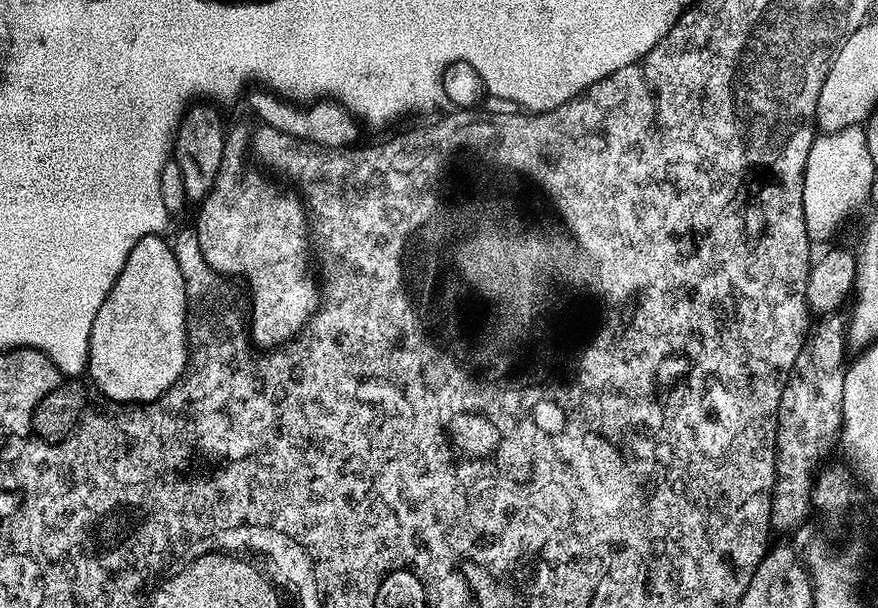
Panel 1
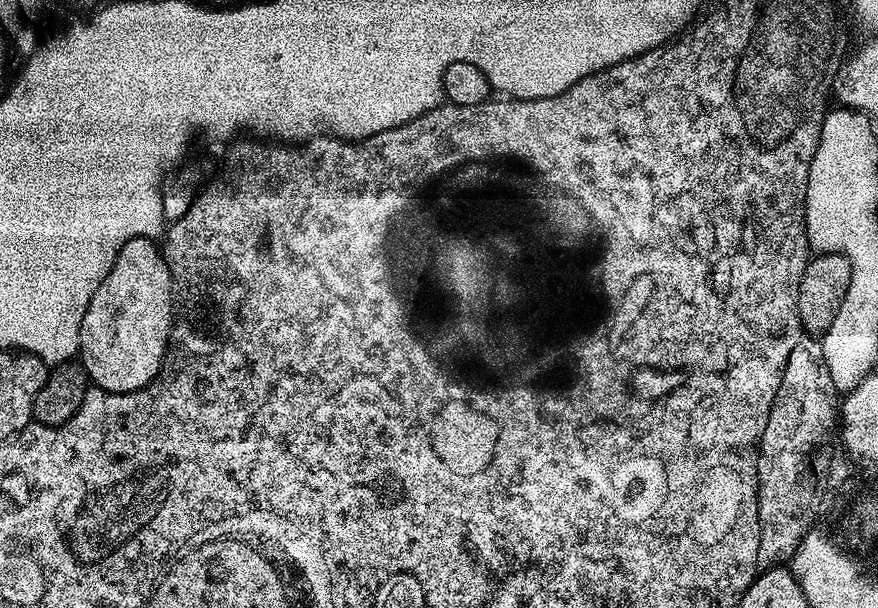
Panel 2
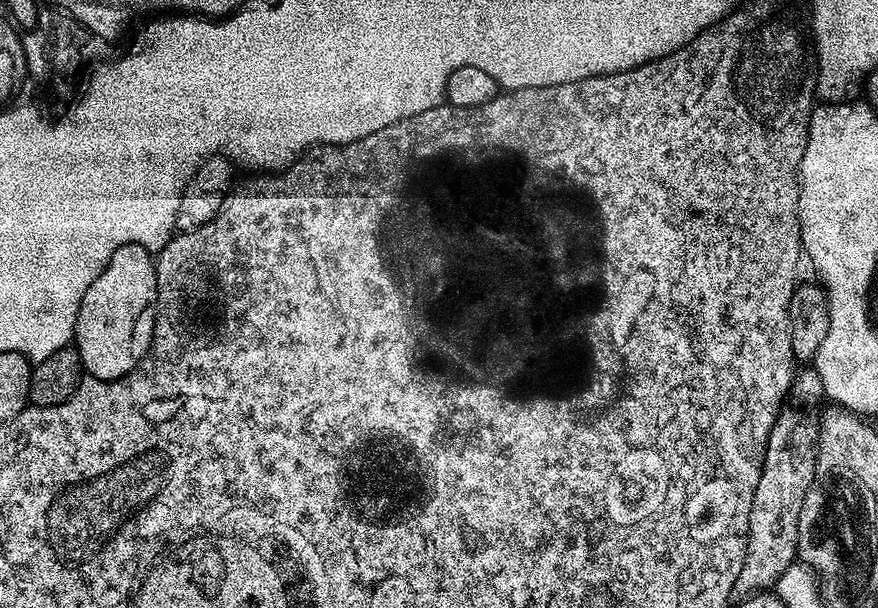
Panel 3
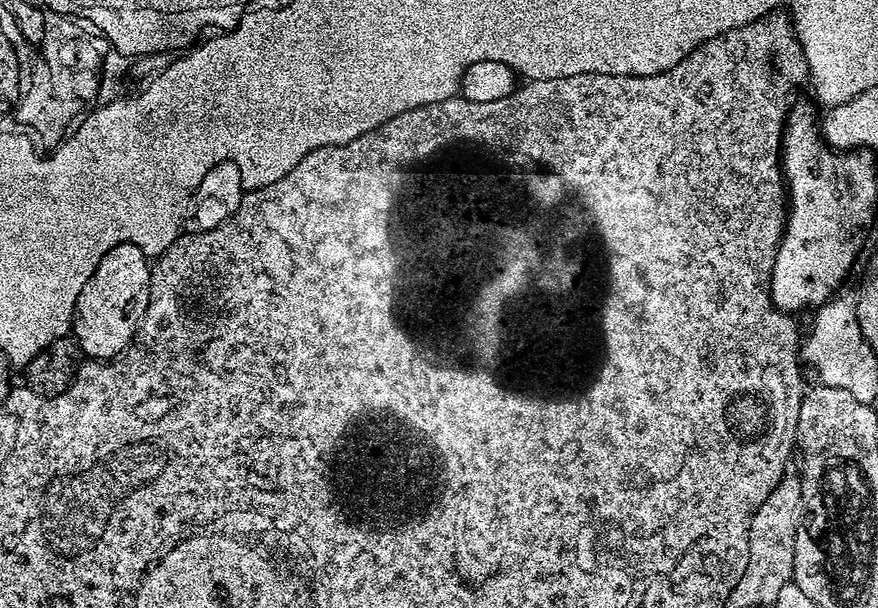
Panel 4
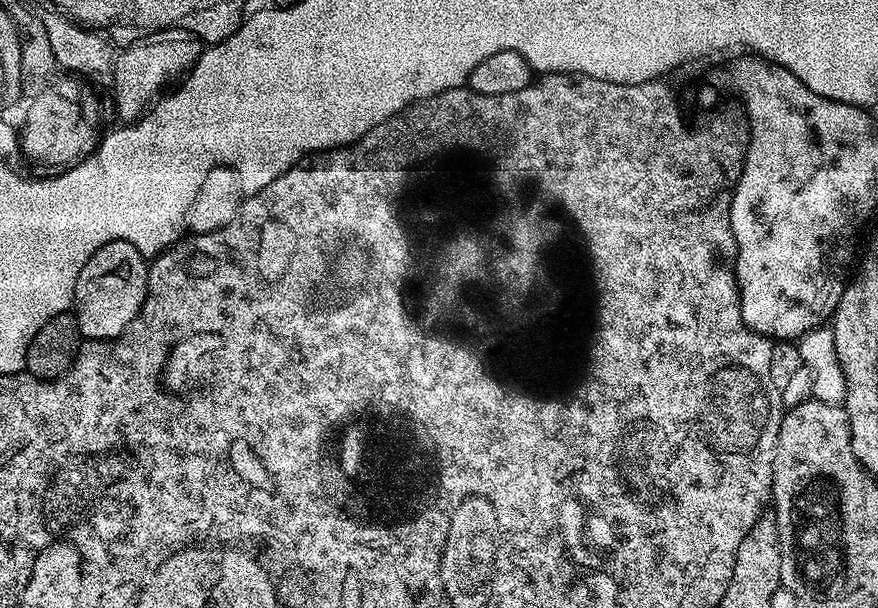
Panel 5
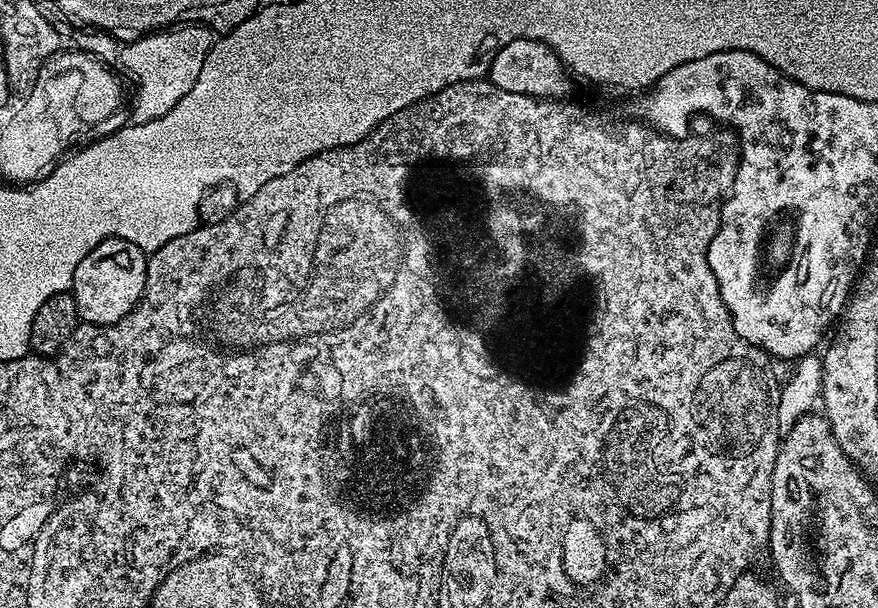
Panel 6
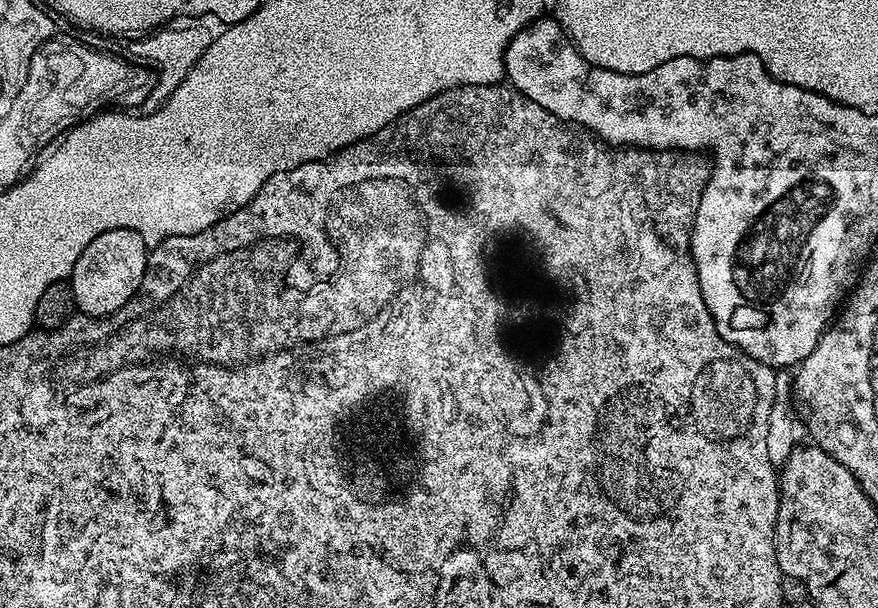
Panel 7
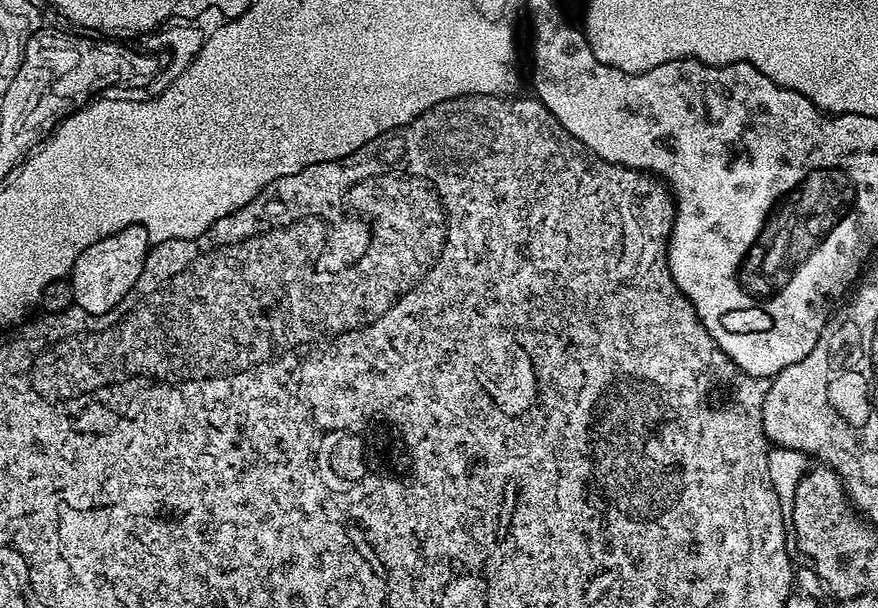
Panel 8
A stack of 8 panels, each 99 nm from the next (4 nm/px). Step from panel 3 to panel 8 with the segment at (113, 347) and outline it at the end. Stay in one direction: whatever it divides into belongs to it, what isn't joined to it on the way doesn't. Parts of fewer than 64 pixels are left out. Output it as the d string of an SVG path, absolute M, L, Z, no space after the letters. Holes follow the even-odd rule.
M128 224L122 230L94 242L94 246L86 246L86 250L78 254L70 273L73 305L95 316L114 310L114 306L130 294L134 282L138 282L149 247L148 235L140 224Z

